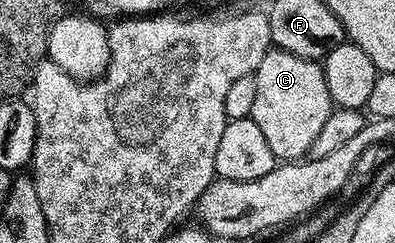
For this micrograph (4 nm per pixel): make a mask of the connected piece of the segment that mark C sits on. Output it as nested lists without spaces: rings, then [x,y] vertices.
[[[272,48],[266,56],[262,56],[262,64],[257,68],[255,75],[258,89],[250,117],[254,120],[254,124],[258,124],[262,136],[266,136],[266,144],[270,144],[270,152],[274,152],[277,160],[303,159],[307,155],[310,144],[314,144],[322,124],[326,124],[334,109],[332,97],[326,88],[323,65],[311,58],[294,56],[285,50]]]

